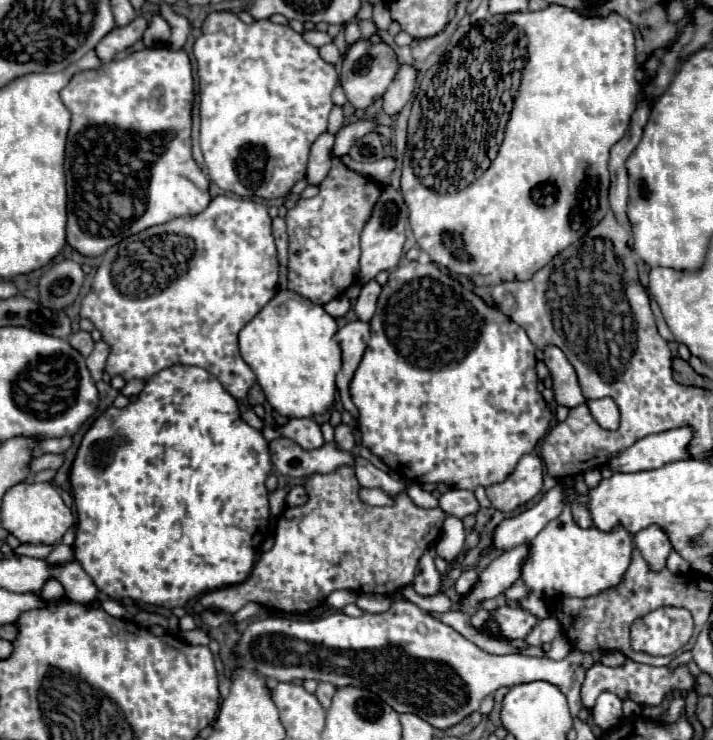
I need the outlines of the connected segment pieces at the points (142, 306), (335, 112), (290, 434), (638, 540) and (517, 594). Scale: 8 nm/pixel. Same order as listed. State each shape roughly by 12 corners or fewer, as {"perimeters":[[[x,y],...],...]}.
{"perimeters":[[[220,194],[102,256],[80,318],[106,372],[202,366],[278,291],[266,204]],[[342,108],[330,112],[328,132],[336,134],[344,126]],[[292,418],[278,428],[264,427],[268,442],[290,438],[304,450],[324,446],[312,418]],[[658,524],[634,536],[634,544],[656,570],[664,568],[672,544]],[[520,580],[512,584],[504,596],[512,602],[528,598],[532,590]]]}

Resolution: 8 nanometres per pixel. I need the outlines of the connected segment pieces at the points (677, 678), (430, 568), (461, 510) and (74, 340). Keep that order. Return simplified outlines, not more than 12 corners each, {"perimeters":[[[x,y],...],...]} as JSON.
{"perimeters":[[[626,658],[586,670],[580,696],[592,708],[600,692],[658,706],[672,692],[688,692],[686,666],[648,666]],[[434,546],[428,548],[416,568],[414,590],[438,594],[442,576],[434,566]],[[452,488],[440,498],[446,514],[464,518],[480,506],[474,492]],[[74,332],[68,336],[70,346],[84,358],[92,352],[90,332]]]}

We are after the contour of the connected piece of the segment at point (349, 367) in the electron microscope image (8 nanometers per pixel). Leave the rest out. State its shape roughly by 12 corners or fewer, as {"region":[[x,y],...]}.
{"region":[[366,322],[342,326],[334,338],[342,350],[336,380],[344,408],[356,418],[348,386],[370,338]]}

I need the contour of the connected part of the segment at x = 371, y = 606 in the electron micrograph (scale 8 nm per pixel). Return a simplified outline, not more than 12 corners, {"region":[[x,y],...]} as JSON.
{"region":[[360,594],[356,606],[364,612],[386,612],[388,596]]}

